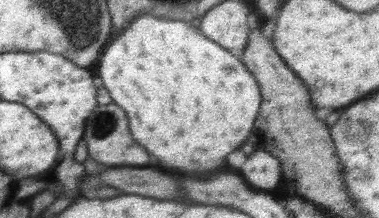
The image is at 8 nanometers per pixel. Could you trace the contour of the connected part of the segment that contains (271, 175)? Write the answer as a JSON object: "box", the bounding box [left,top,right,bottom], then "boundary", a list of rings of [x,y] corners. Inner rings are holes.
{"box":[239,150,282,193],"boundary":[[[256,150],[248,155],[239,171],[251,187],[263,192],[273,193],[282,177],[280,160],[266,150]]]}

